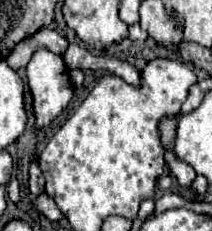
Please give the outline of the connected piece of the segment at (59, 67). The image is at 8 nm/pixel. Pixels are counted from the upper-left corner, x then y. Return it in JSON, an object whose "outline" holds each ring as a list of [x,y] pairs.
{"outline":[[[39,48],[27,64],[27,78],[37,118],[35,124],[37,128],[47,126],[55,116],[63,112],[73,96],[67,64],[61,54]]]}

